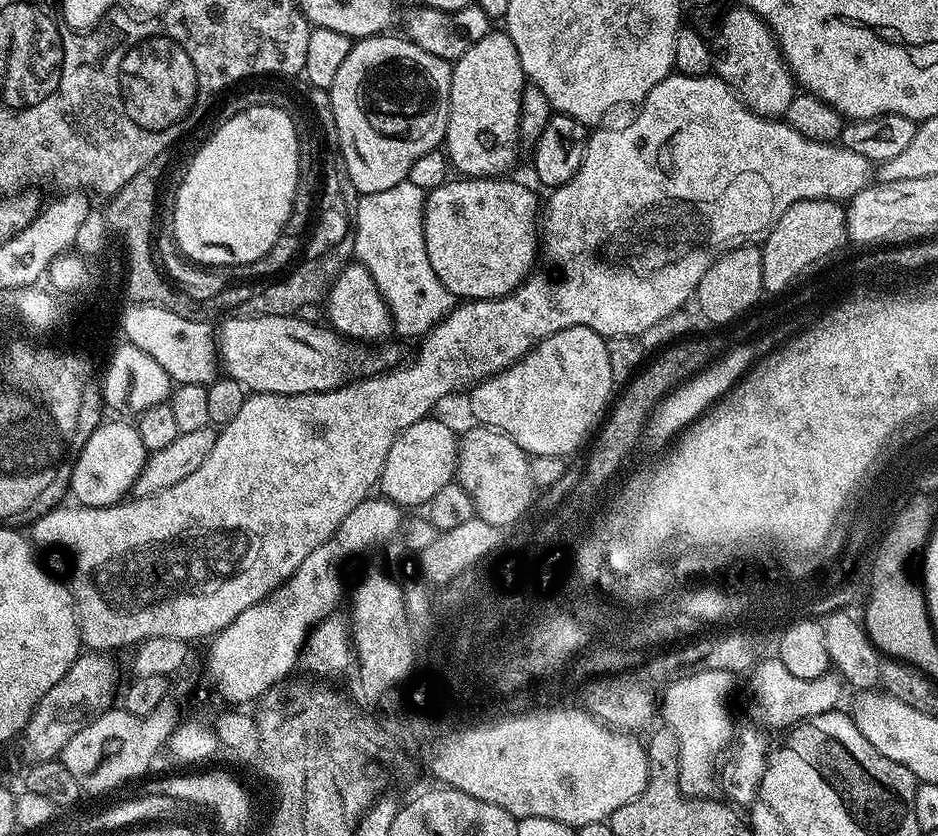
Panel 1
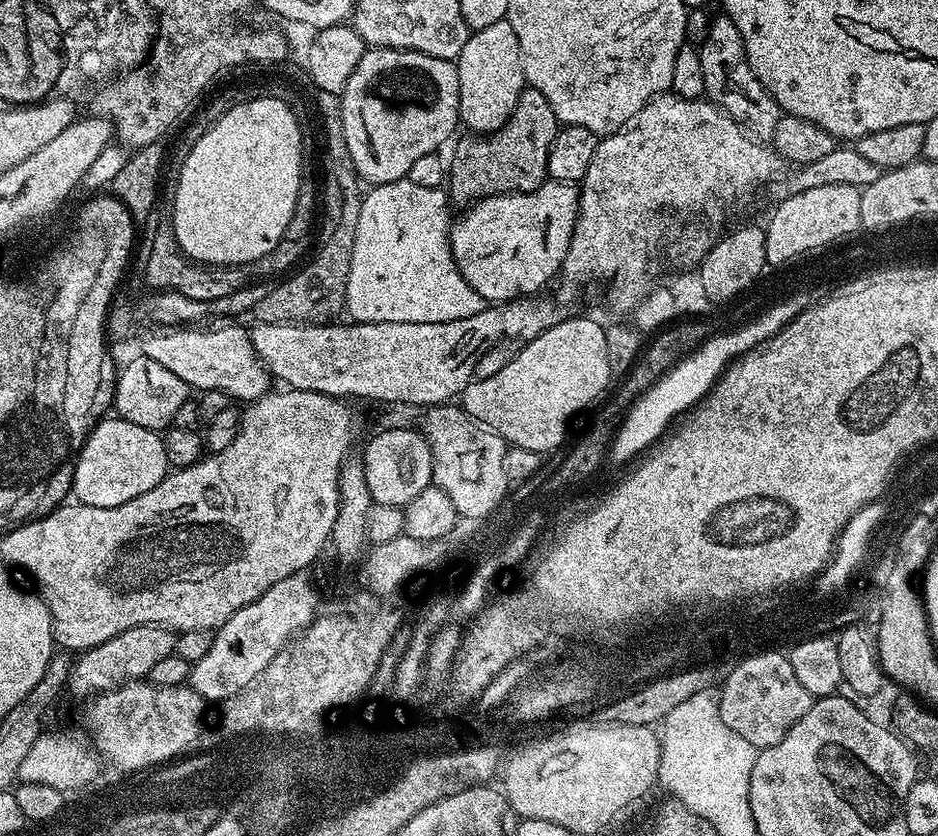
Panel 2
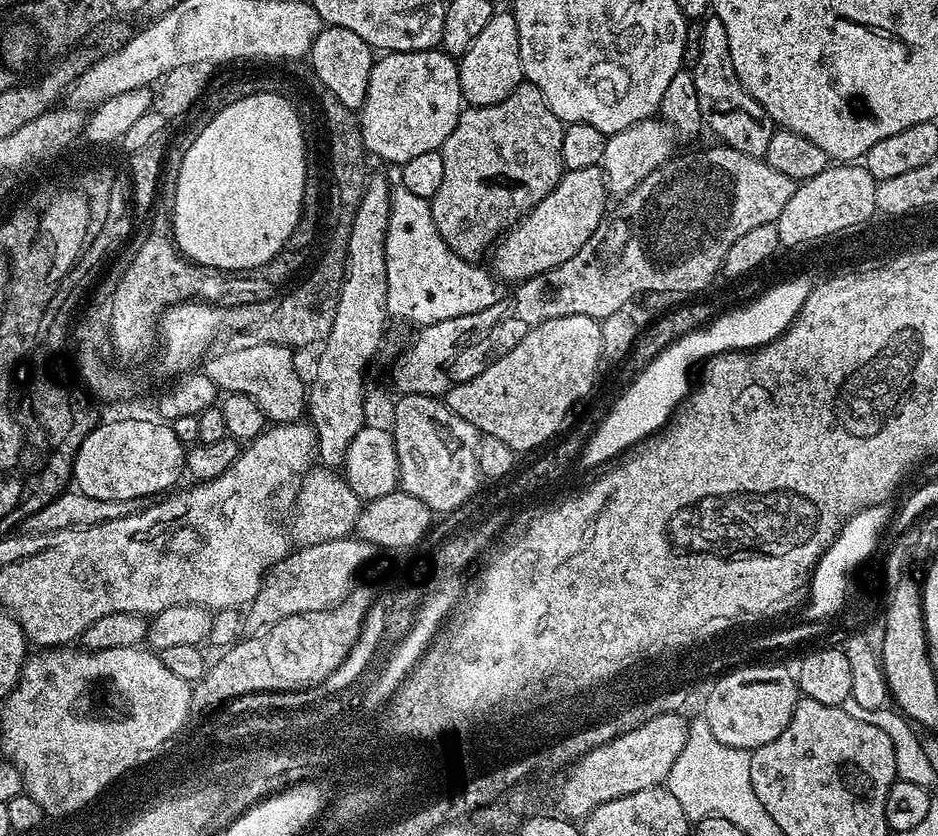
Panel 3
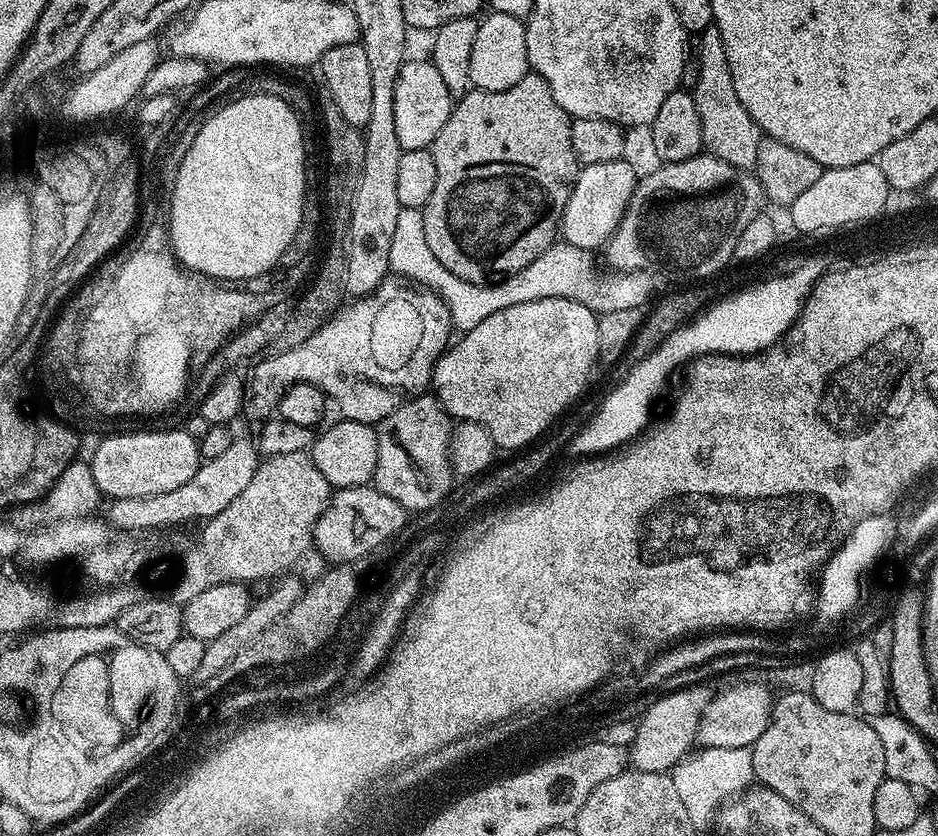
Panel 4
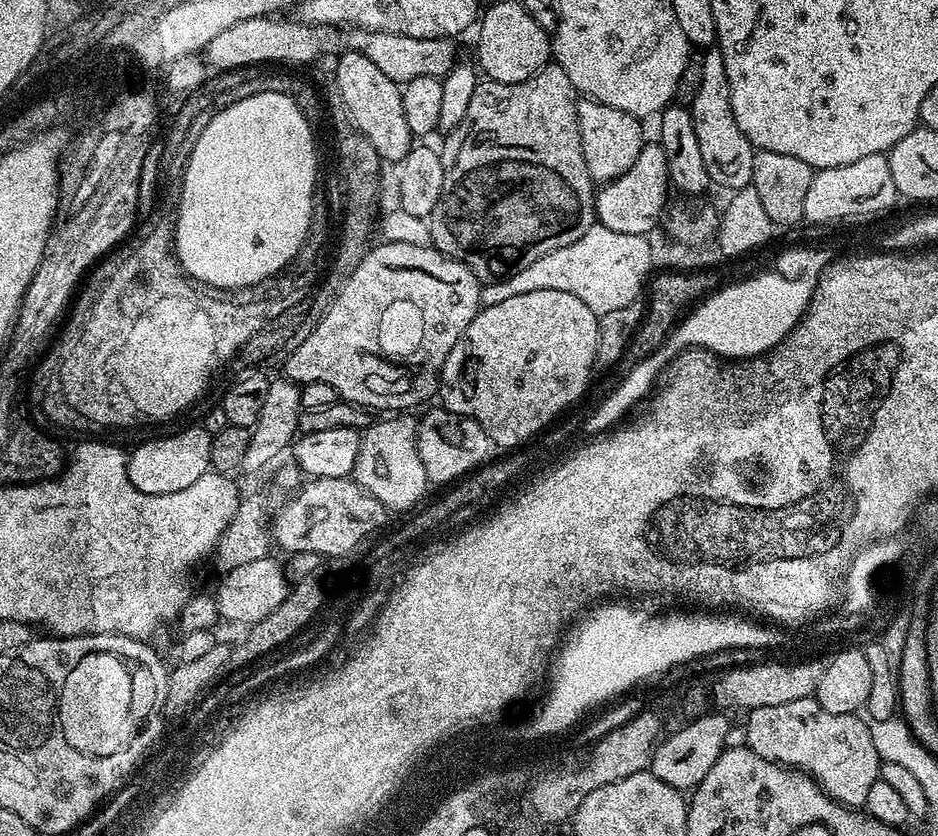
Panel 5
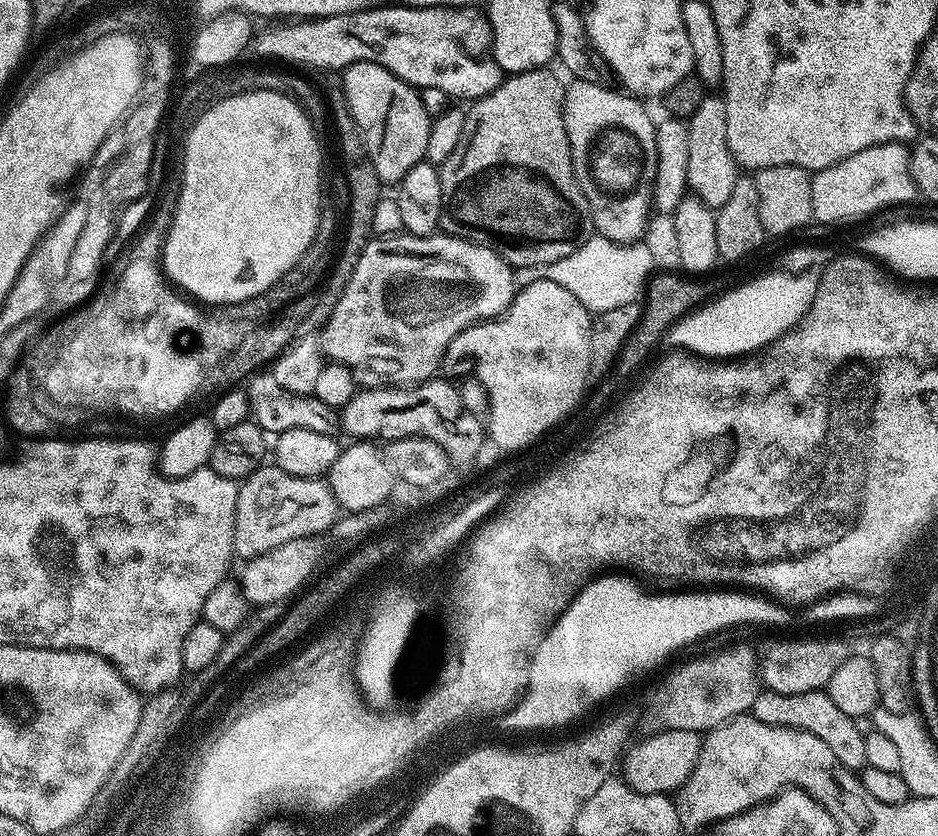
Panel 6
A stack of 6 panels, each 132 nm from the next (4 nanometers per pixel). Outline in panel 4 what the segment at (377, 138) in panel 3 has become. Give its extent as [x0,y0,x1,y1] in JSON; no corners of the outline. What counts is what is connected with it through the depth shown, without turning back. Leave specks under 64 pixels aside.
[394,59,454,152]

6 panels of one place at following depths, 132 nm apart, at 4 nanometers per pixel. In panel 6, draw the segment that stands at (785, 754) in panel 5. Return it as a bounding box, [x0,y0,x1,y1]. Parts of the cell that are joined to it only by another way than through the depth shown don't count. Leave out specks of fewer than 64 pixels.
[751,690,866,770]

